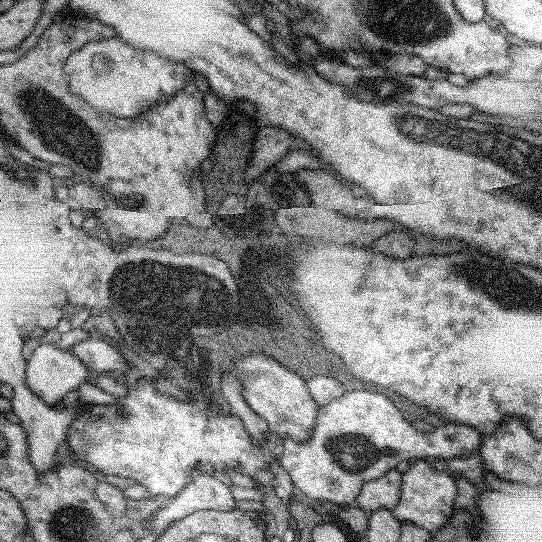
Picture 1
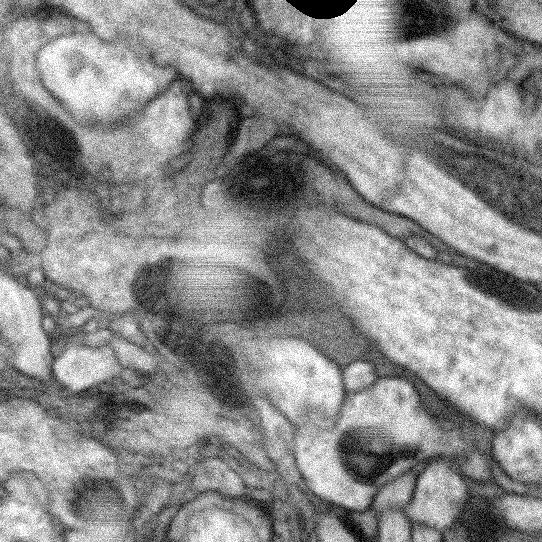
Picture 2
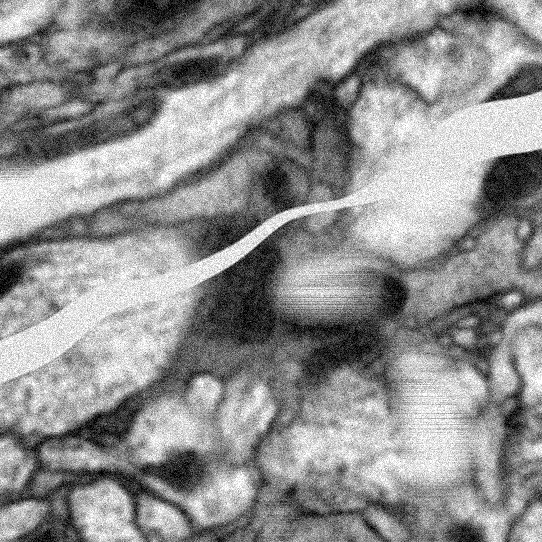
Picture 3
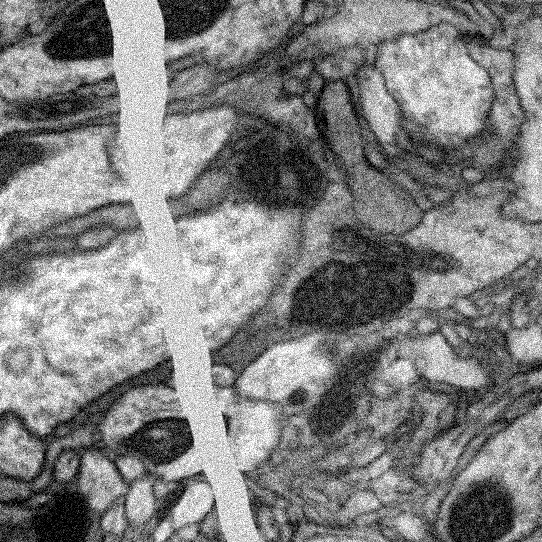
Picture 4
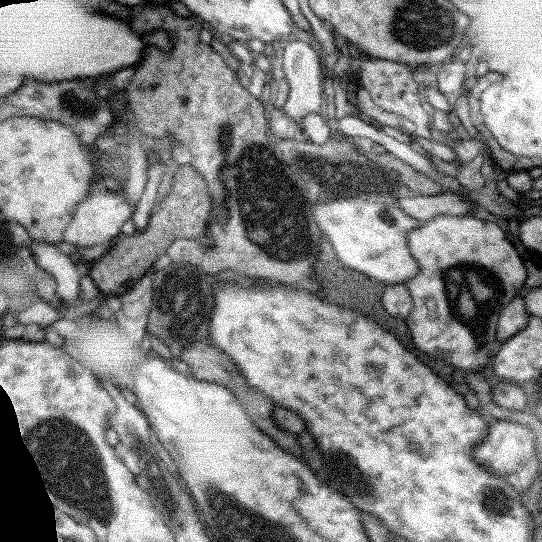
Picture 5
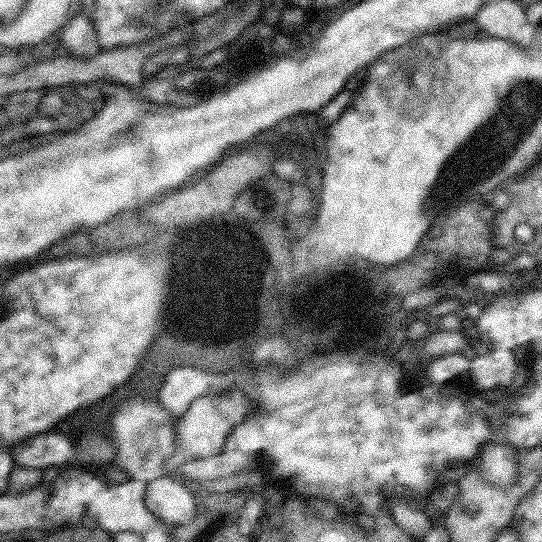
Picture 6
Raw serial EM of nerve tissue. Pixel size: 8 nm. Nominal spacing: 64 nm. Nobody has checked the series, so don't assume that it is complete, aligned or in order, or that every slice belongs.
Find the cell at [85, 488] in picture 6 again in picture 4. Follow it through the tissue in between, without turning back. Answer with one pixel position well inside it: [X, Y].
[100, 483]

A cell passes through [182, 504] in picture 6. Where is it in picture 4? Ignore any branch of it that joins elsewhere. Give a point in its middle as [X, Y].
[129, 465]

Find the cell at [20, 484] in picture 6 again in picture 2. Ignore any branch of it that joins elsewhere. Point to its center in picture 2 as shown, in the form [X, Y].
[474, 465]

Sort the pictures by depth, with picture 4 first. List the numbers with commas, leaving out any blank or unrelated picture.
4, 5, 2, 1, 3, 6

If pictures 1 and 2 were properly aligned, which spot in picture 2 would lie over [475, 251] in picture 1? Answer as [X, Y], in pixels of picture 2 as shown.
[489, 268]

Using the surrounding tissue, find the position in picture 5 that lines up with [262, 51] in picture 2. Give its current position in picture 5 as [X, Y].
[69, 339]

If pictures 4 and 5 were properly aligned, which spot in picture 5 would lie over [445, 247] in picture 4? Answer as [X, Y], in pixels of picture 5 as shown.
[209, 132]

